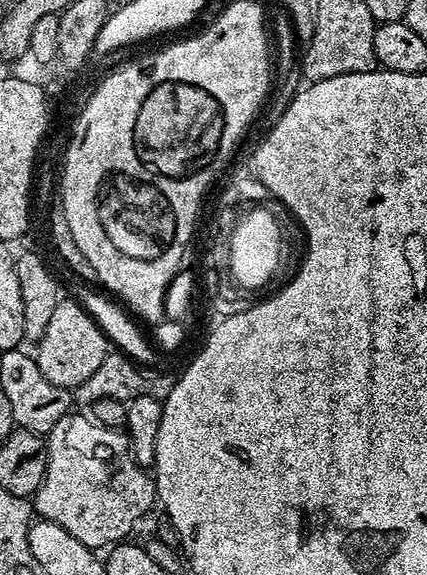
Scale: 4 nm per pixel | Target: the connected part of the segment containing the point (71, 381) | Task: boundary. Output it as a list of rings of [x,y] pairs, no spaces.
[[[61,299],[57,307],[53,307],[53,315],[45,327],[45,333],[37,342],[36,349],[39,350],[34,350],[33,356],[41,375],[45,375],[49,383],[73,391],[85,383],[85,379],[89,379],[97,367],[101,367],[101,362],[109,352],[109,342],[97,322],[78,300]]]

